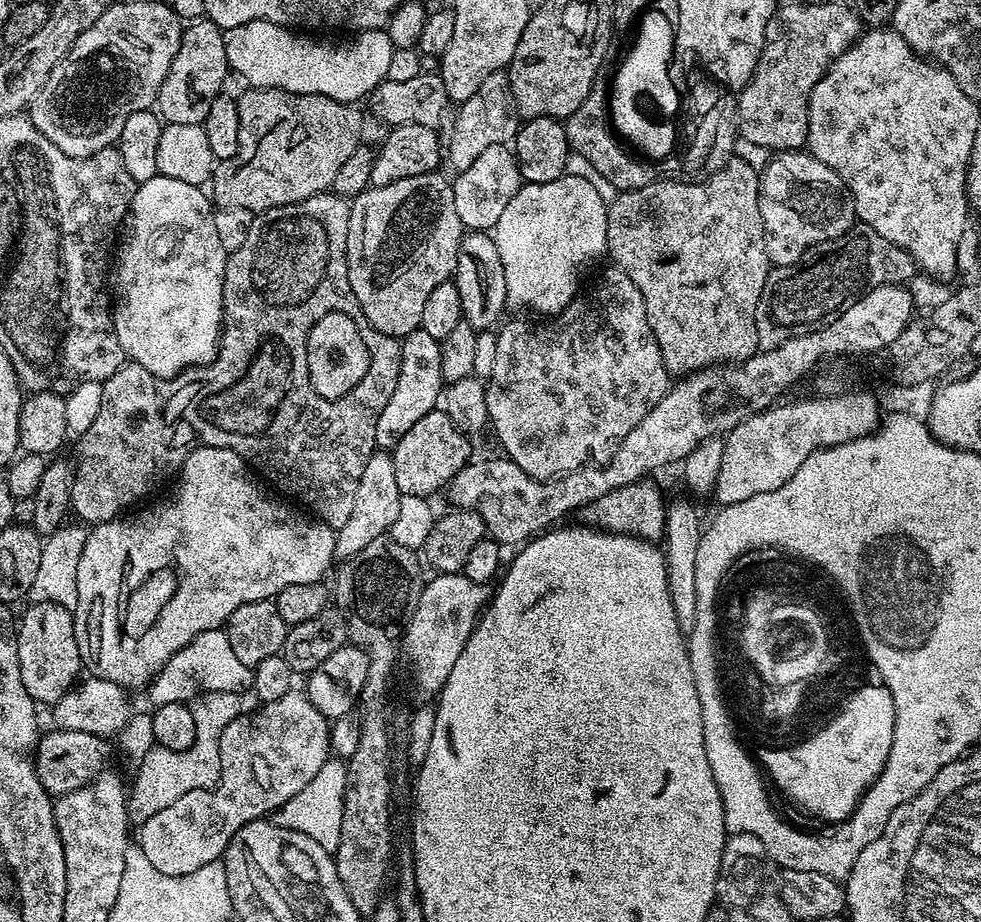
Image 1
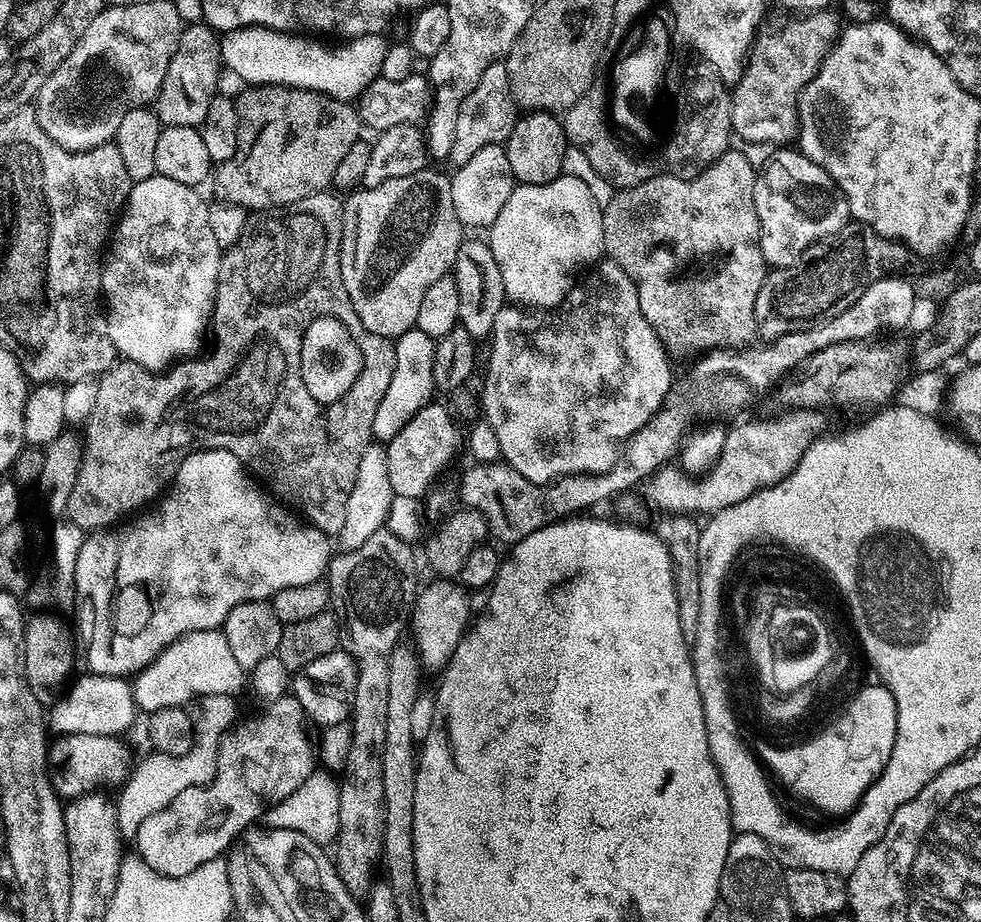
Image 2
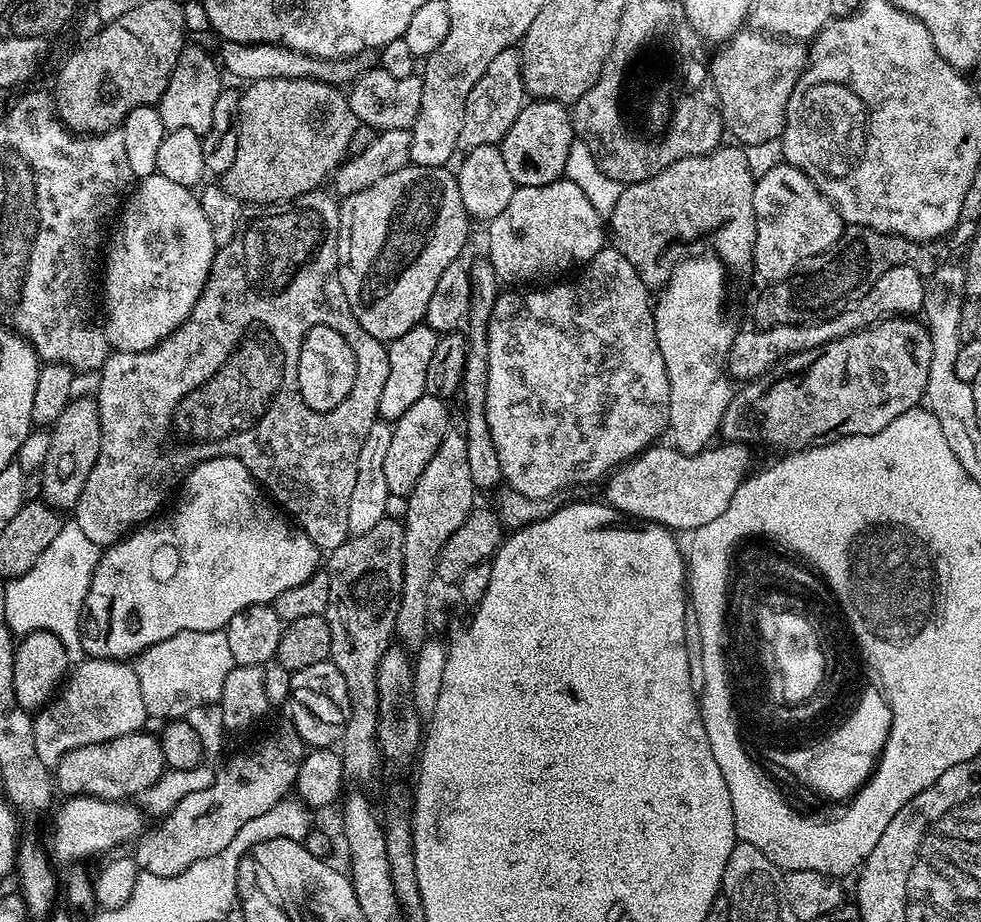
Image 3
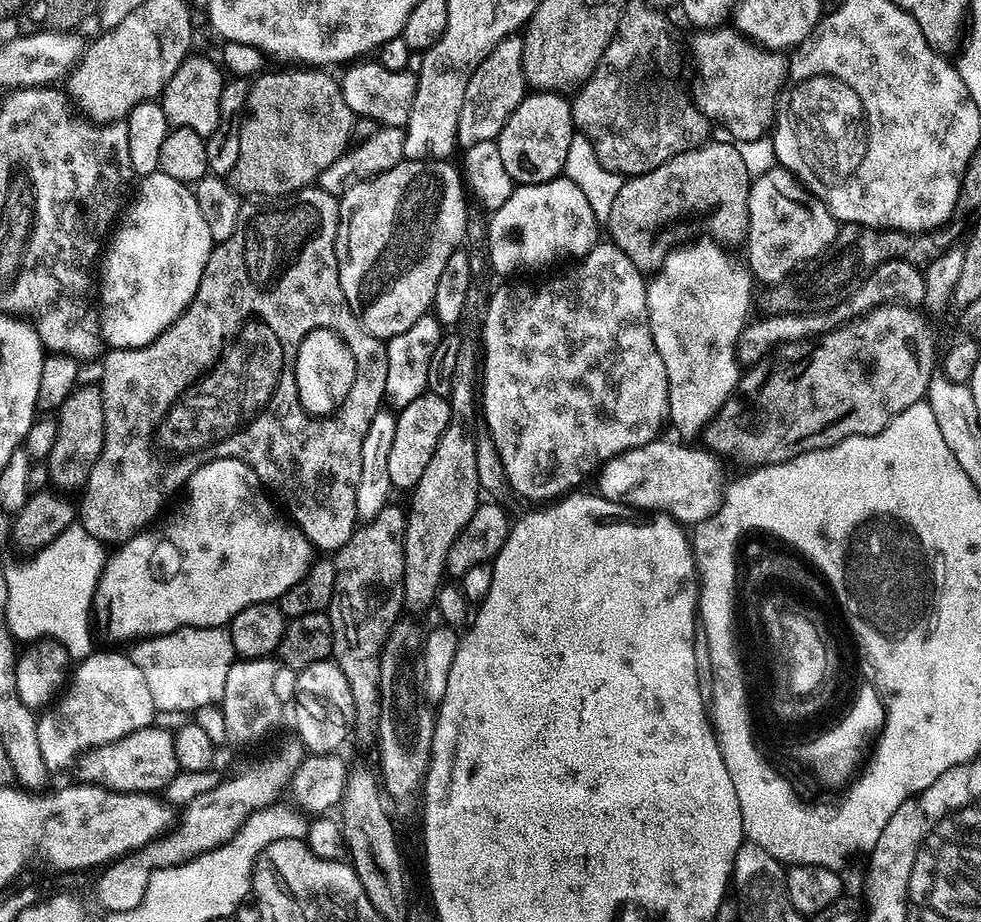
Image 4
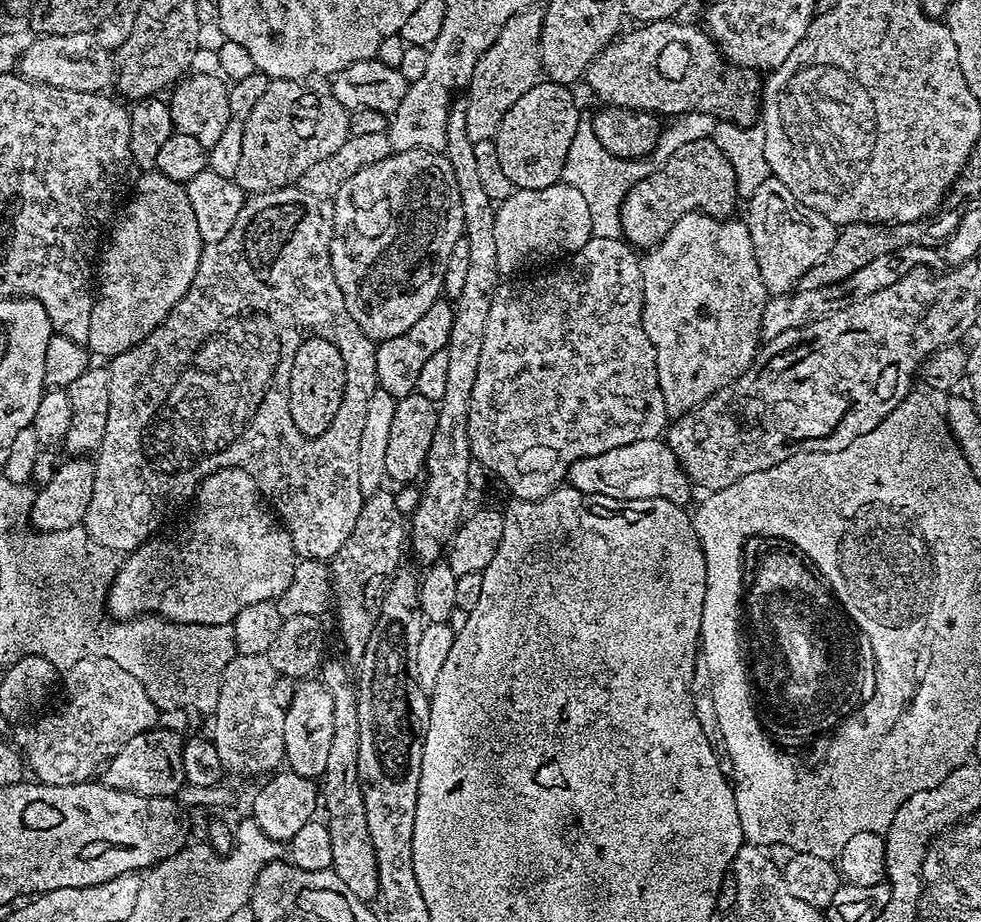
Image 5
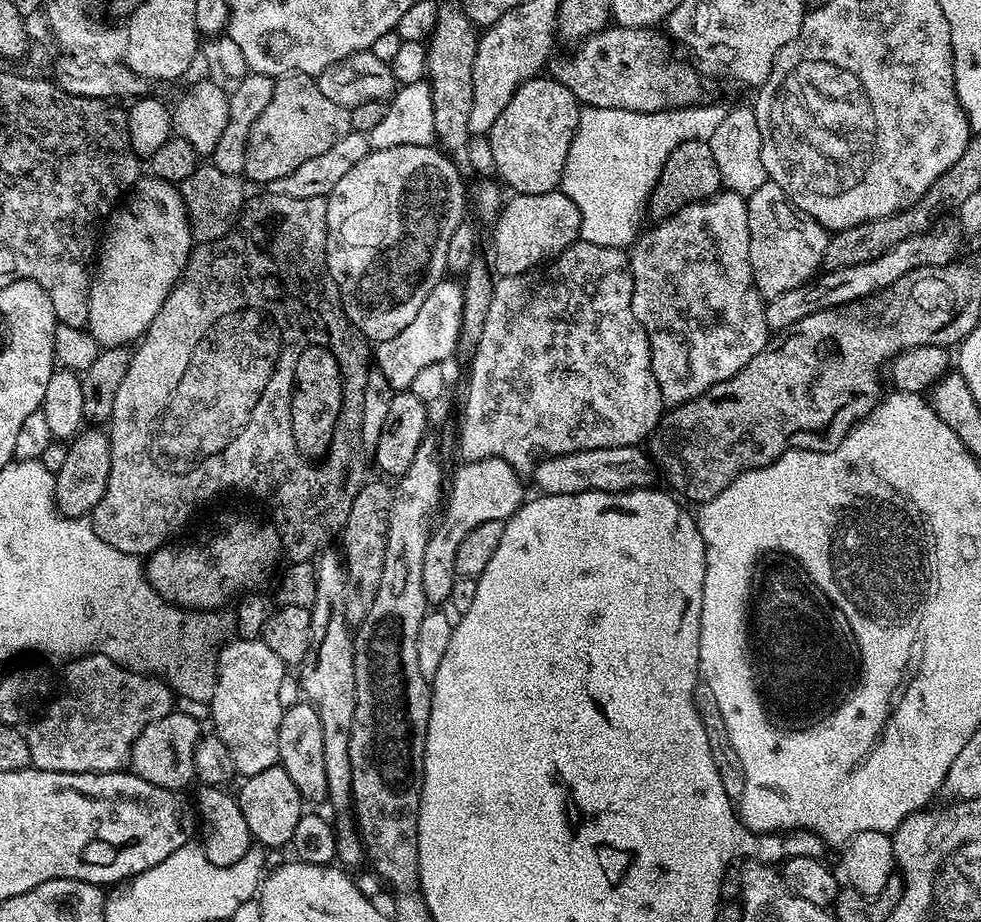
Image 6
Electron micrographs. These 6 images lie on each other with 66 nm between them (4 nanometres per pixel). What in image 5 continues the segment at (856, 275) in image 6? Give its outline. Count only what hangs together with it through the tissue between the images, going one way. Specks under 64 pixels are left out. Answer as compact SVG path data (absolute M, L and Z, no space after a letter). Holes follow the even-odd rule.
M912 244L903 252L882 254L882 258L874 258L874 262L862 266L862 270L858 270L858 274L850 274L850 278L829 288L819 288L818 290L800 288L782 296L769 295L762 314L761 337L765 341L773 340L778 338L778 334L786 334L786 330L794 330L806 326L810 322L818 322L838 310L846 310L846 306L851 306L862 298L867 298L869 294L874 294L878 290L886 290L886 286L894 286L894 282L898 282L898 278L902 278L912 268L929 263L927 260L931 258L932 252L924 247L920 244Z

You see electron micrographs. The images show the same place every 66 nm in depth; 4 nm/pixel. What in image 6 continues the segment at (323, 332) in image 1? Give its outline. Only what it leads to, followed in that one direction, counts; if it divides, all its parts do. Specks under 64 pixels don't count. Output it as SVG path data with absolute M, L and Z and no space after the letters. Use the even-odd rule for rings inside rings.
M309 346L298 358L294 387L290 397L290 423L296 451L308 458L320 458L332 446L336 419L342 403L340 363L324 346ZM317 456L317 457L312 457Z

